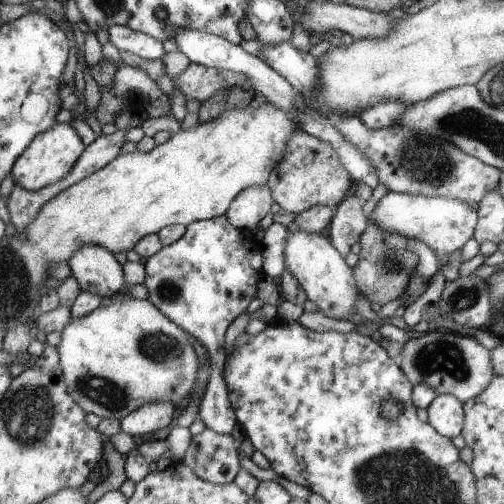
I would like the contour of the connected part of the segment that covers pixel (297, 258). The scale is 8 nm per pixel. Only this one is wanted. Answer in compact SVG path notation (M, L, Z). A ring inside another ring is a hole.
M290 229L285 246L285 263L298 279L307 298L316 302L320 311L334 319L346 319L356 312L356 300L361 292L354 280L352 268L344 262L342 254L330 244L324 234L307 233L300 229Z

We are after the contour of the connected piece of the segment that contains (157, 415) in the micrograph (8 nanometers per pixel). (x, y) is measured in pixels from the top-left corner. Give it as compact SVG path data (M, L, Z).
M166 401L143 404L142 407L132 411L132 414L121 420L123 430L134 437L166 428L173 421L172 413L175 407L172 403Z

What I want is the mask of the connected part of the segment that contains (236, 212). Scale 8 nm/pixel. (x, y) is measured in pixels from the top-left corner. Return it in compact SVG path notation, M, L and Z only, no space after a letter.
M256 185L240 191L225 212L232 226L251 229L276 208L268 185Z

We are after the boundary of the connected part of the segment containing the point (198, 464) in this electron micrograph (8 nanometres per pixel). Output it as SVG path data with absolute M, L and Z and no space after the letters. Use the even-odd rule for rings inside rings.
M204 428L200 434L192 437L192 442L181 462L193 469L202 480L212 483L232 483L241 469L238 446L239 443L232 435L223 435Z

